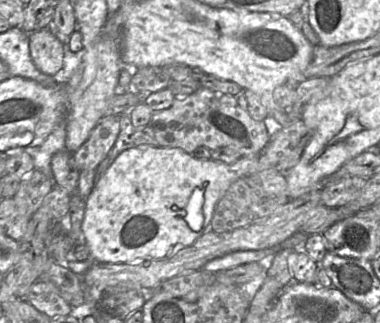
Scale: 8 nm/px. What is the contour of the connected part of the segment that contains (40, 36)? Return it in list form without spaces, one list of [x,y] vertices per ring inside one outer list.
[[[50,28],[29,33],[29,49],[33,63],[42,73],[54,76],[63,68],[64,44]]]

